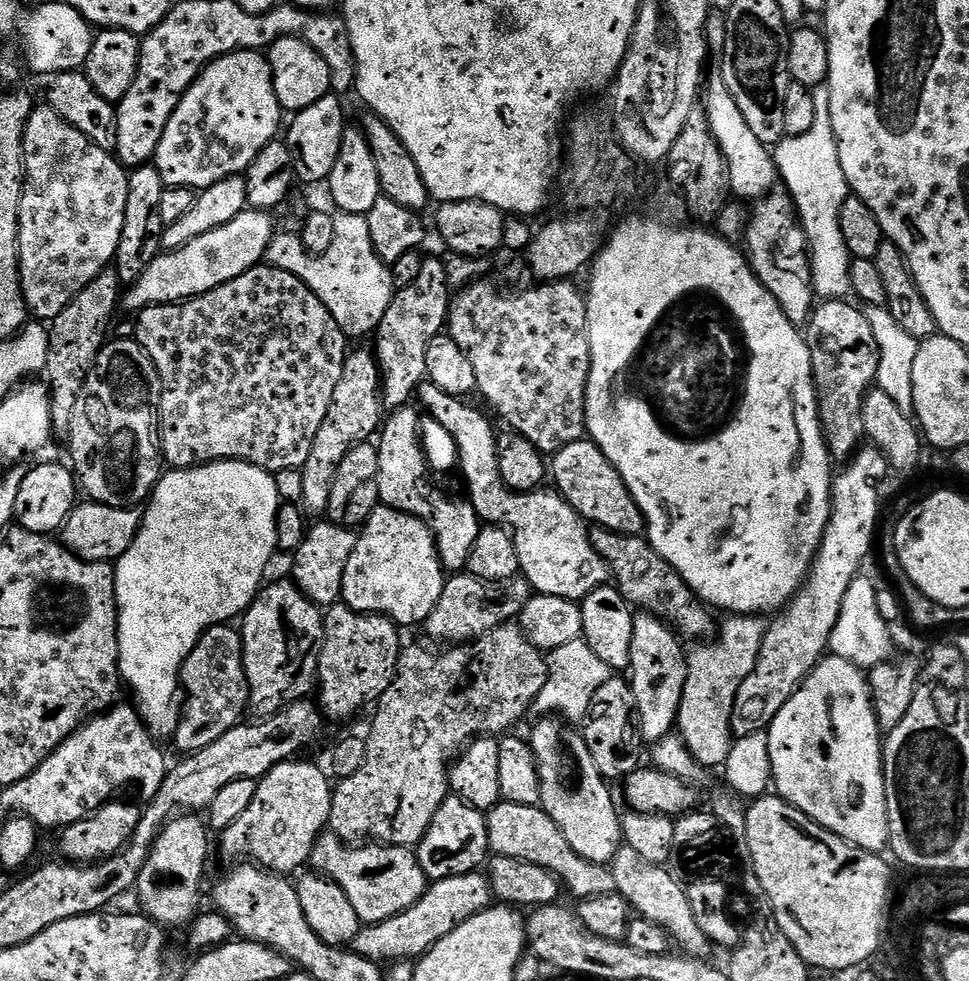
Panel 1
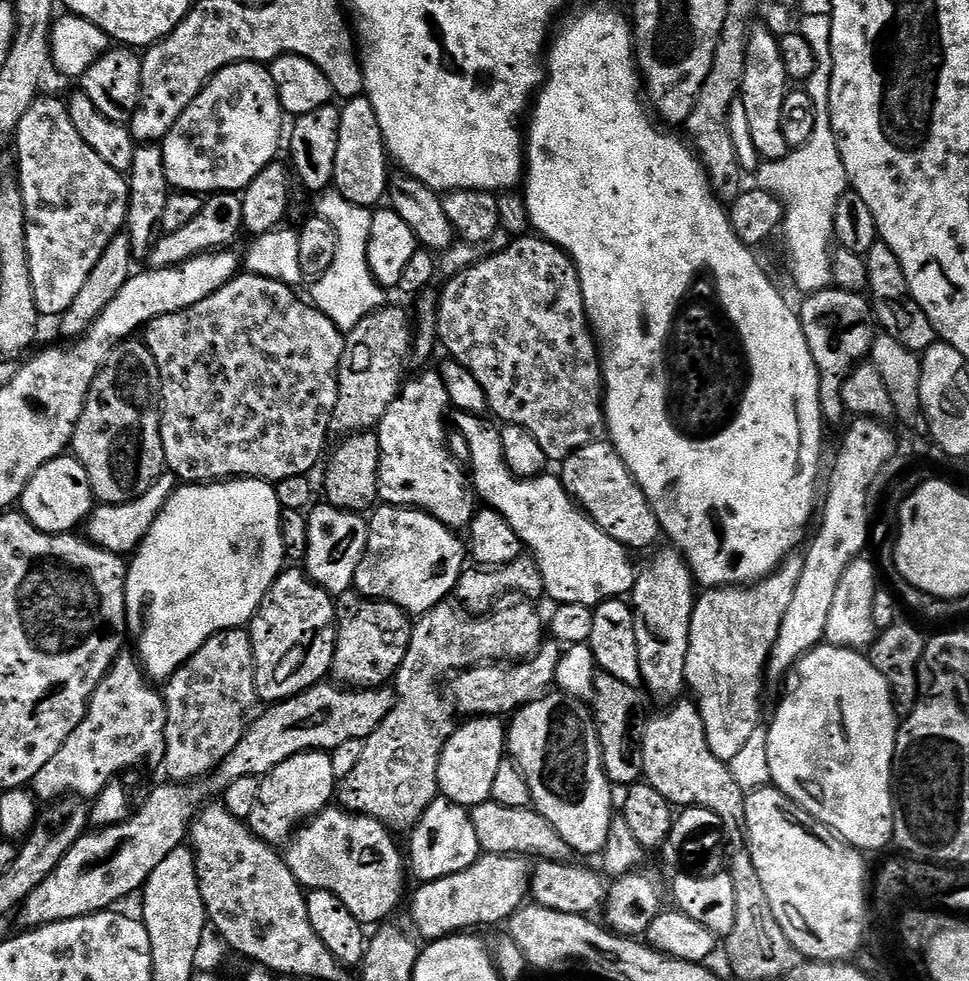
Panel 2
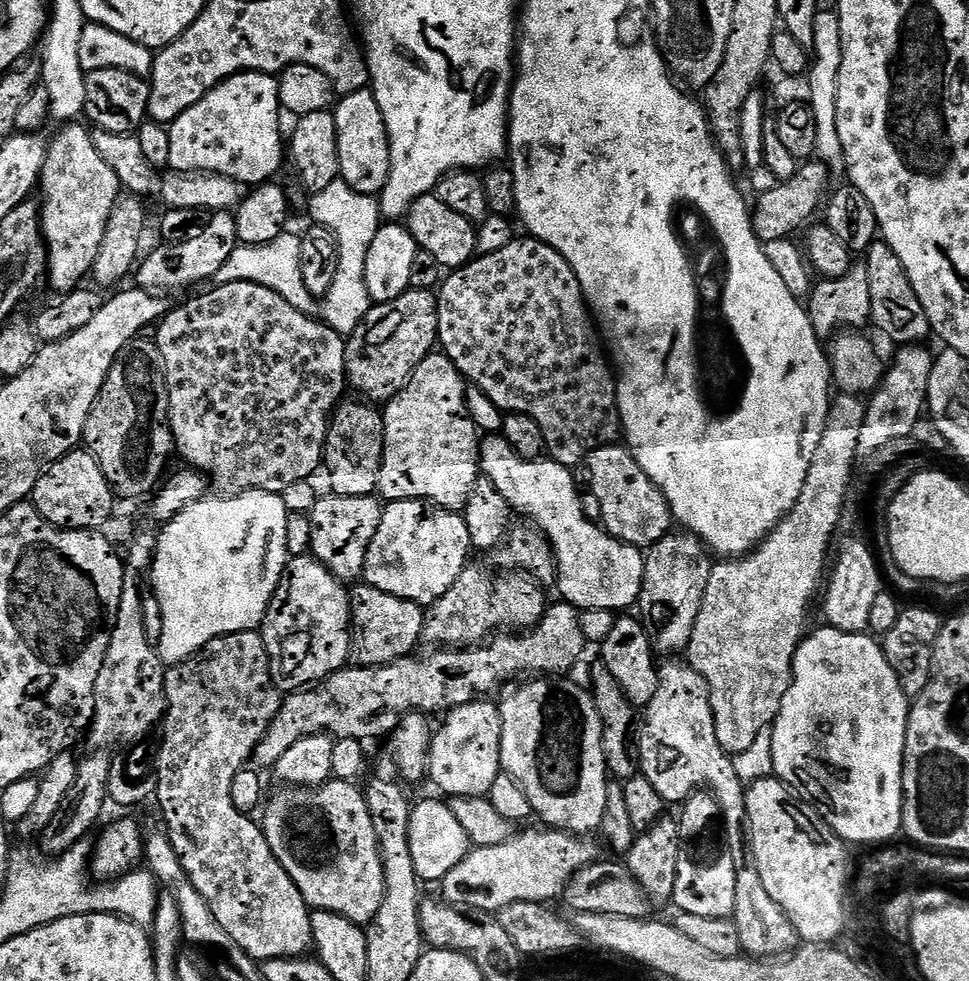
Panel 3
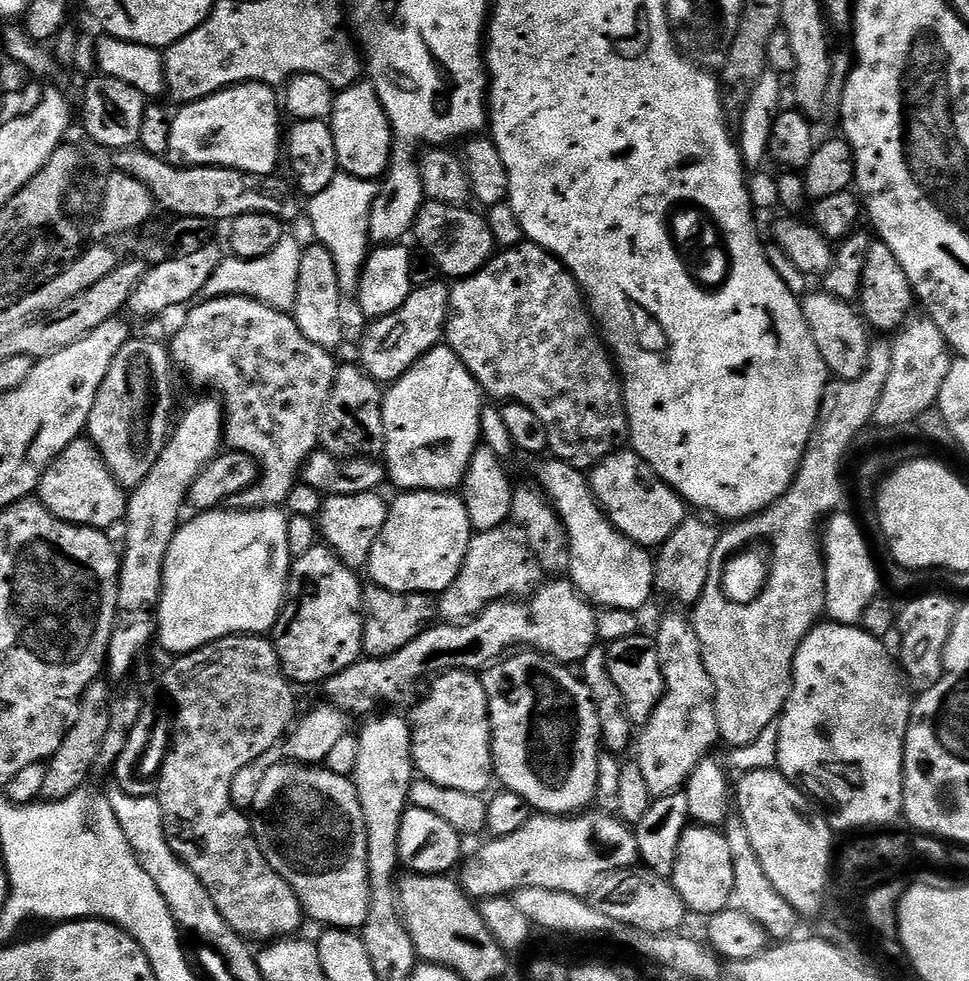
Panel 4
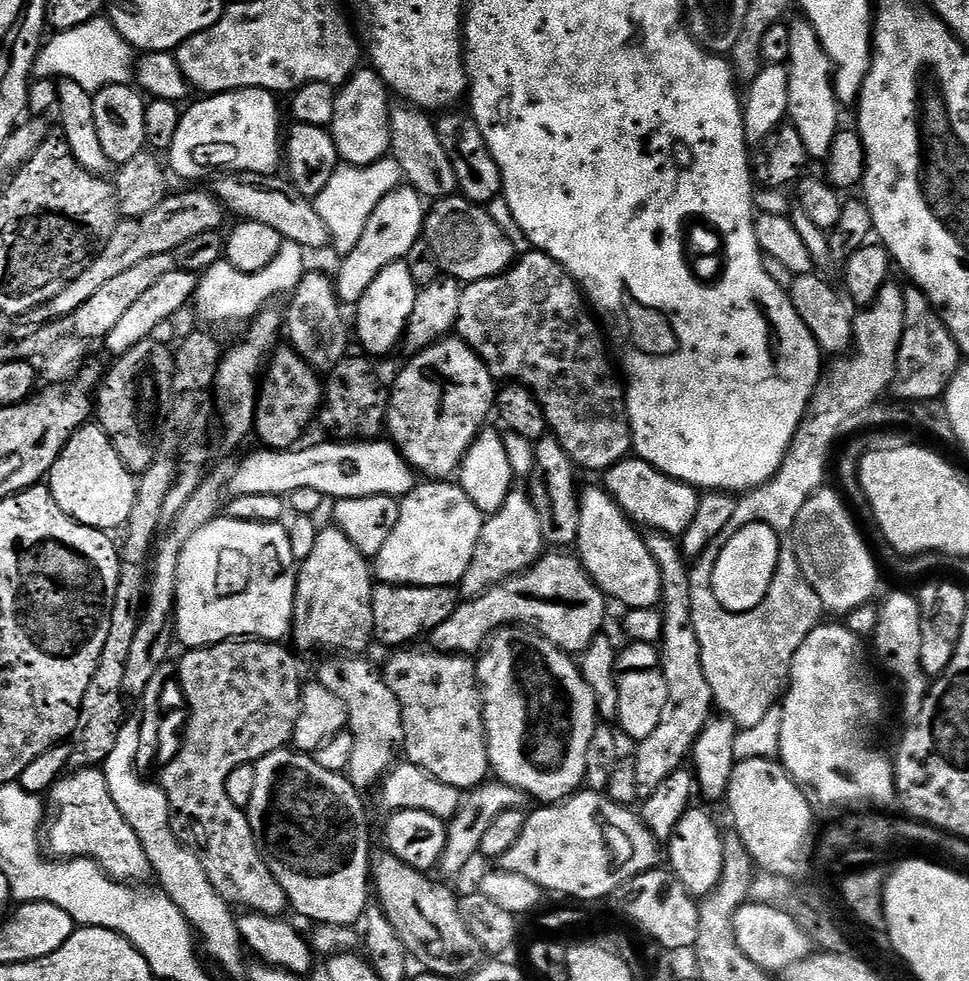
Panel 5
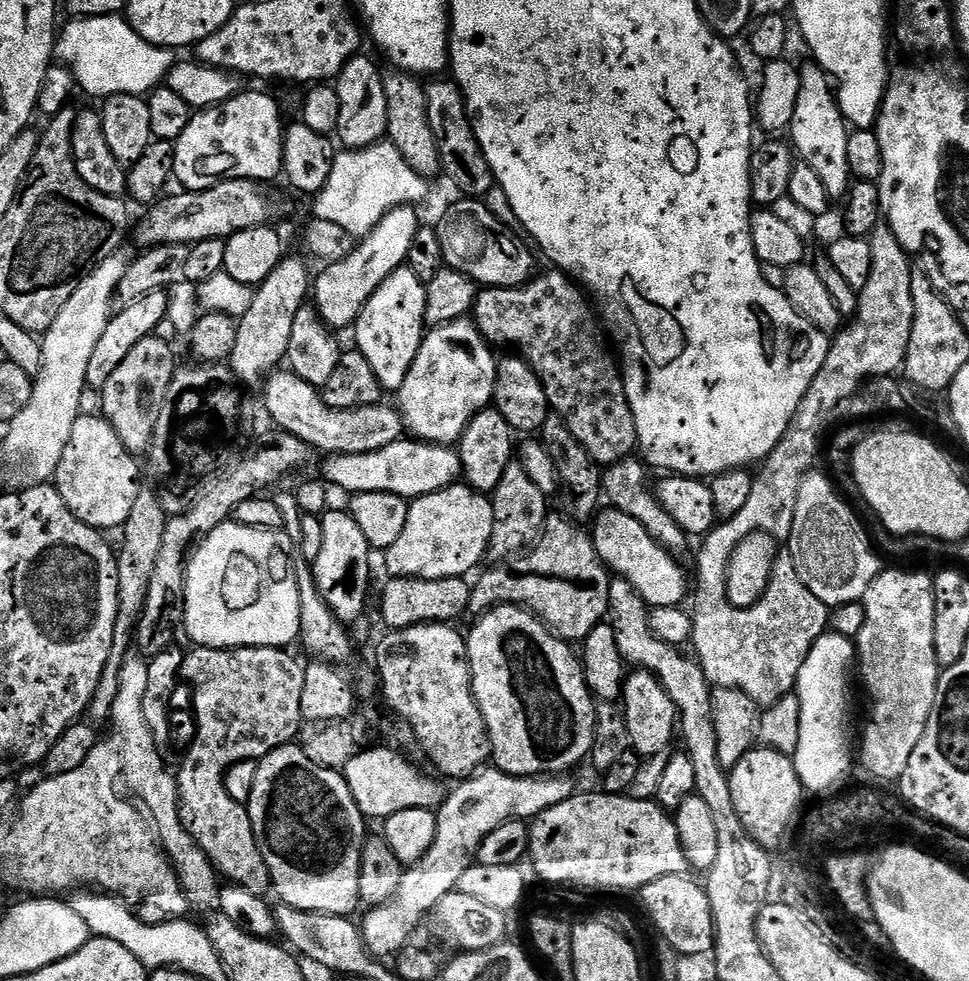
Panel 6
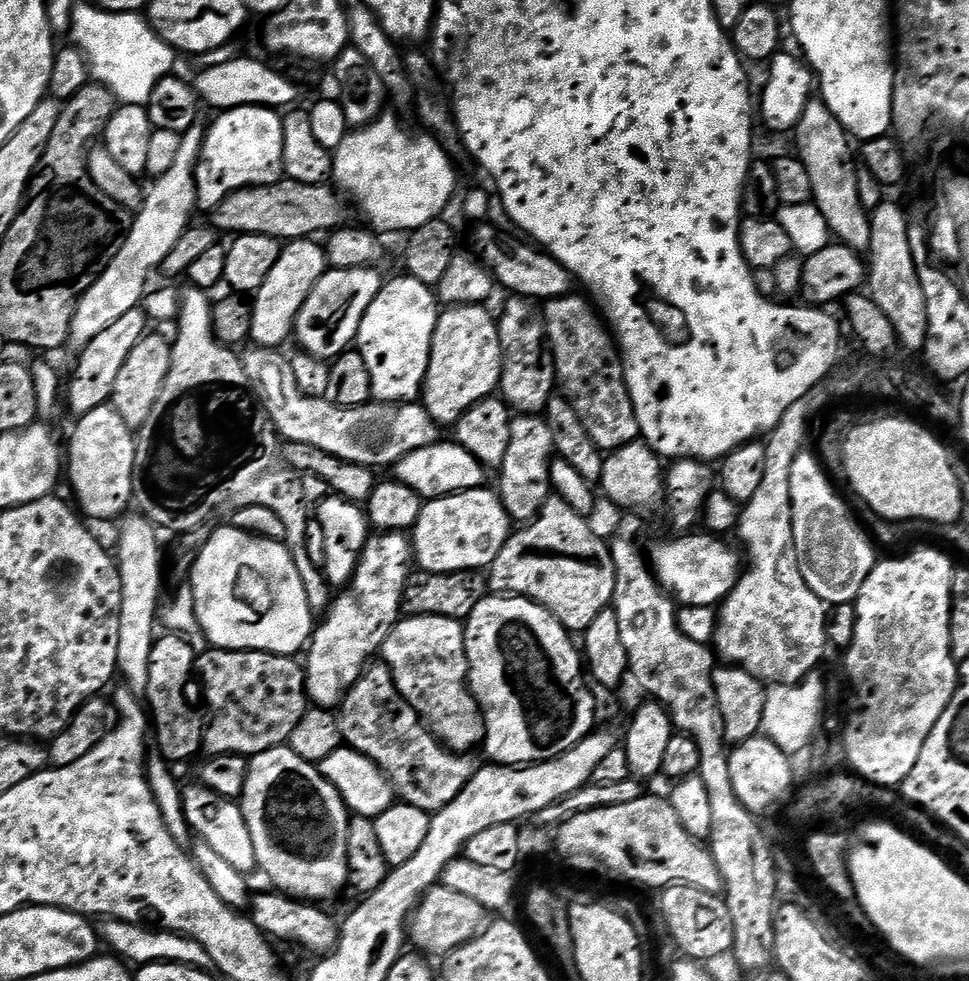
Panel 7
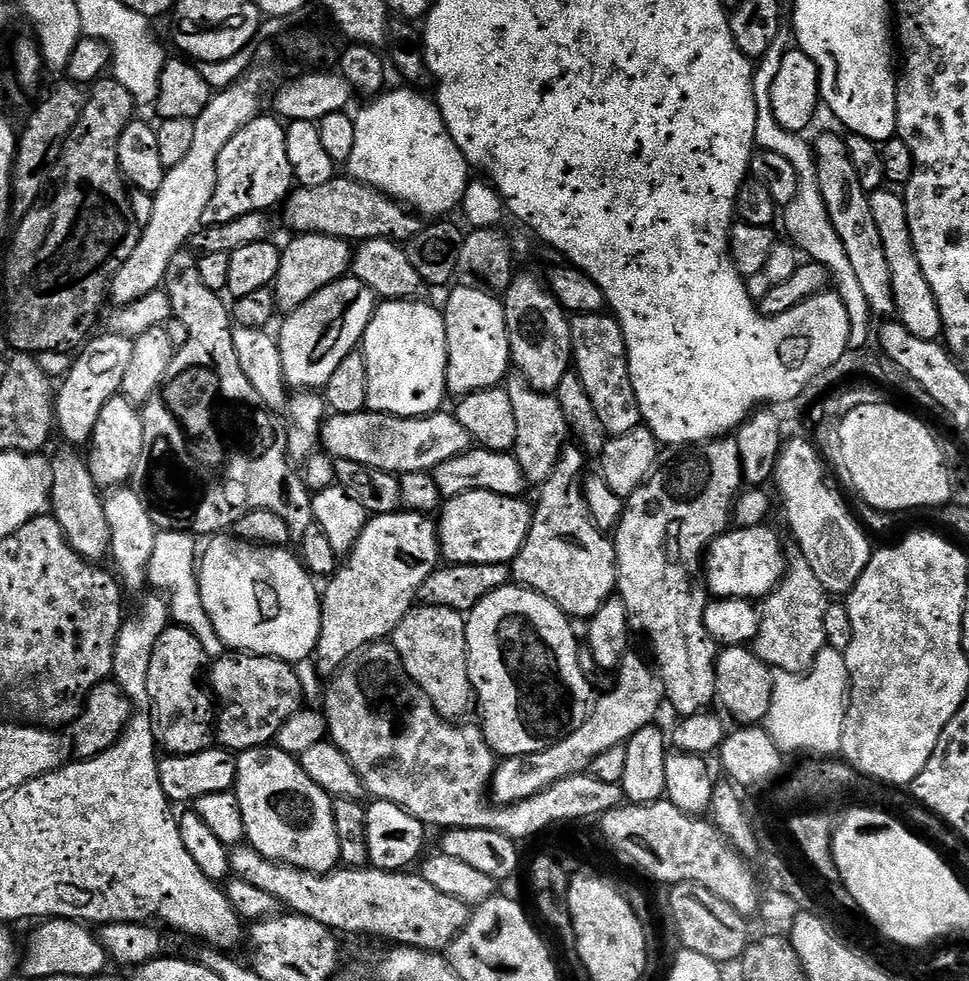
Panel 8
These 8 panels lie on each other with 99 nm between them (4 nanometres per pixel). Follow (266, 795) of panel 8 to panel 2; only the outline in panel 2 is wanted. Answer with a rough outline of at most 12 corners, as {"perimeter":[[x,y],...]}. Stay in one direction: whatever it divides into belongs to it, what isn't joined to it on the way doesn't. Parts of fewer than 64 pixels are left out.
{"perimeter":[[329,806],[296,829],[301,888],[361,924],[391,917],[406,860],[374,818]]}

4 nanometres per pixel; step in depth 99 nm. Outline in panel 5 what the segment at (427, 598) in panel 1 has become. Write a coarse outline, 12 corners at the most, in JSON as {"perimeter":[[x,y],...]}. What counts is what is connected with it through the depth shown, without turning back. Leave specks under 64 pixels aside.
{"perimeter":[[420,482],[374,558],[382,584],[456,586],[484,513]]}

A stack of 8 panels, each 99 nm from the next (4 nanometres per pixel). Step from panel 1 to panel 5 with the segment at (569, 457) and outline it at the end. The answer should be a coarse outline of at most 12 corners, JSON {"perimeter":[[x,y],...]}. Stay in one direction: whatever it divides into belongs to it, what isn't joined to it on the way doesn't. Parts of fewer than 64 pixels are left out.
{"perimeter":[[639,458],[603,473],[641,529],[680,538],[701,493]]}

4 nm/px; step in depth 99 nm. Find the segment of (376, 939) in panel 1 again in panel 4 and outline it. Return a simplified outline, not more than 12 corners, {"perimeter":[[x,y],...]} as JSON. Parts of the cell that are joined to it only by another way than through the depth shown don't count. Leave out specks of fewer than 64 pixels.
{"perimeter":[[599,810],[532,814],[459,869],[473,898],[520,888],[584,896],[638,860]]}

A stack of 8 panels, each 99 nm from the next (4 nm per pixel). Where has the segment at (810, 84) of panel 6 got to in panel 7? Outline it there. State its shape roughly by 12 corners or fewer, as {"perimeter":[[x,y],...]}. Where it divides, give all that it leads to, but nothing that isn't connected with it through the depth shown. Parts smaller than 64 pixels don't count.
{"perimeter":[[823,99],[794,129],[814,205],[831,235],[863,253],[853,141]]}

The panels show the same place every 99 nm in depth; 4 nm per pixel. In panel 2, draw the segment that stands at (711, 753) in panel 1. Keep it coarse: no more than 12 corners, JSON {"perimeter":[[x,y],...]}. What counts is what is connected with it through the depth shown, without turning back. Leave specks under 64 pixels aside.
{"perimeter":[[803,559],[699,593],[684,678],[719,760],[762,727]]}

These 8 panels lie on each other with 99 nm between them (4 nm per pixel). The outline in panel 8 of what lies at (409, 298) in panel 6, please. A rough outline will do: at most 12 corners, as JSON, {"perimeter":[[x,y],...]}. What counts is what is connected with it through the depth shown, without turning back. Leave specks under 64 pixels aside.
{"perimeter":[[384,300],[364,331],[368,405],[445,407],[439,307]]}

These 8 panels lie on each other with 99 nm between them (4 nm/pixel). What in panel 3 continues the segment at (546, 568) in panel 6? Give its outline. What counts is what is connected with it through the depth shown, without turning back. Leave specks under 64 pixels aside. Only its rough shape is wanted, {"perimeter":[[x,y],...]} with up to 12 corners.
{"perimeter":[[580,612],[377,668],[345,666],[283,697],[255,763],[302,738],[391,737],[507,680],[571,673]]}

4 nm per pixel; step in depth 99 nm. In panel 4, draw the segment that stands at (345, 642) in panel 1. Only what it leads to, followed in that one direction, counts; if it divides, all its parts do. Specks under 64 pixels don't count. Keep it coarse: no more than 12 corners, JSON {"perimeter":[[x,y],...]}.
{"perimeter":[[364,588],[364,650],[389,656],[432,627],[427,592]]}

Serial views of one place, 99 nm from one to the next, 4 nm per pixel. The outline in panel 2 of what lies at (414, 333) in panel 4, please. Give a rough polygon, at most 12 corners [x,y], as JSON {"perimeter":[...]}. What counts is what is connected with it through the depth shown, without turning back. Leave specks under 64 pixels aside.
{"perimeter":[[371,312],[344,337],[331,431],[375,429],[405,383],[414,320]]}

